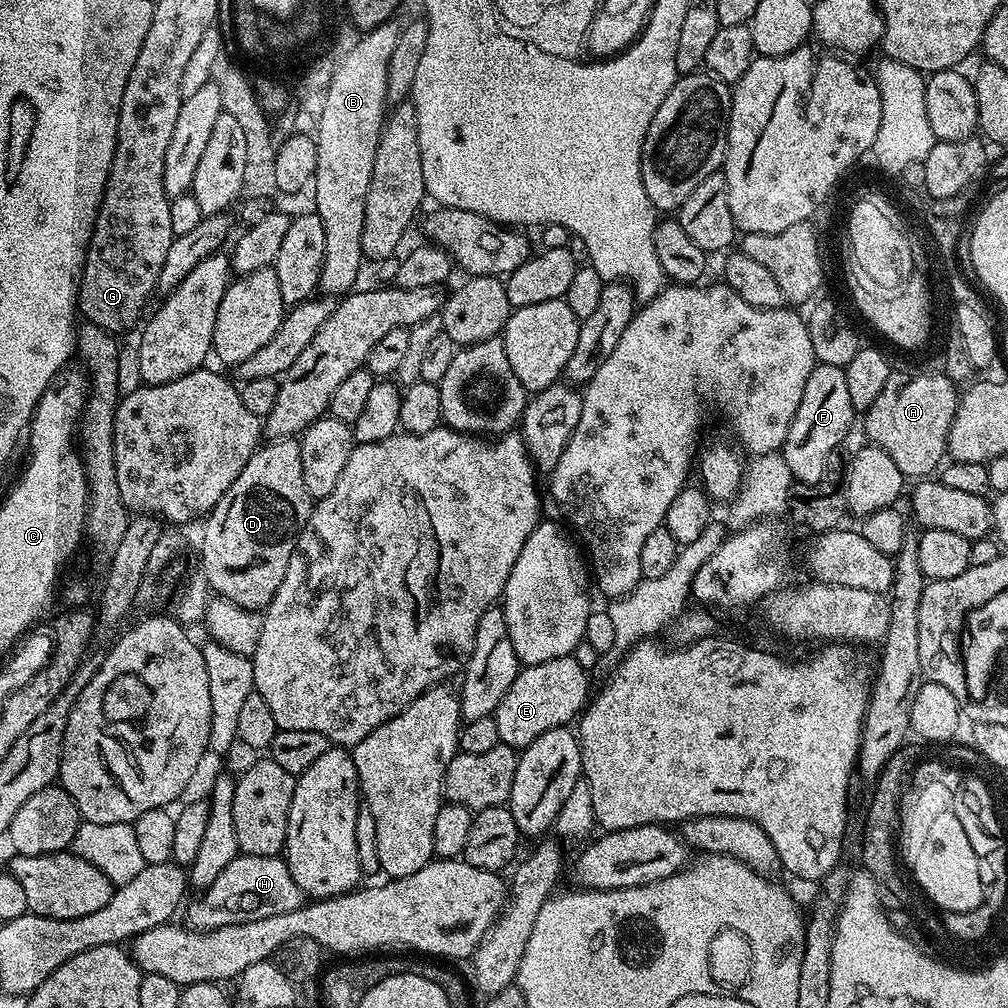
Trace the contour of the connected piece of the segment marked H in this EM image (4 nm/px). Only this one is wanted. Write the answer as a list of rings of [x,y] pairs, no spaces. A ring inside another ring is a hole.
[[[238,855],[192,905],[189,903],[187,927],[197,932],[213,932],[222,926],[234,926],[254,922],[258,918],[270,918],[274,914],[286,914],[301,907],[306,897],[294,882],[287,863],[274,856]]]

